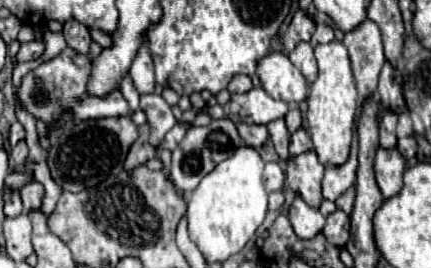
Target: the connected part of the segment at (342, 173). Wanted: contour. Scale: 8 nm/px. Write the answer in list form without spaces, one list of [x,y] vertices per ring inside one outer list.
[[[353,138],[351,156],[345,164],[325,168],[325,178],[323,178],[323,184],[321,184],[323,198],[335,202],[347,188],[353,186],[355,172],[357,172],[357,138]]]

